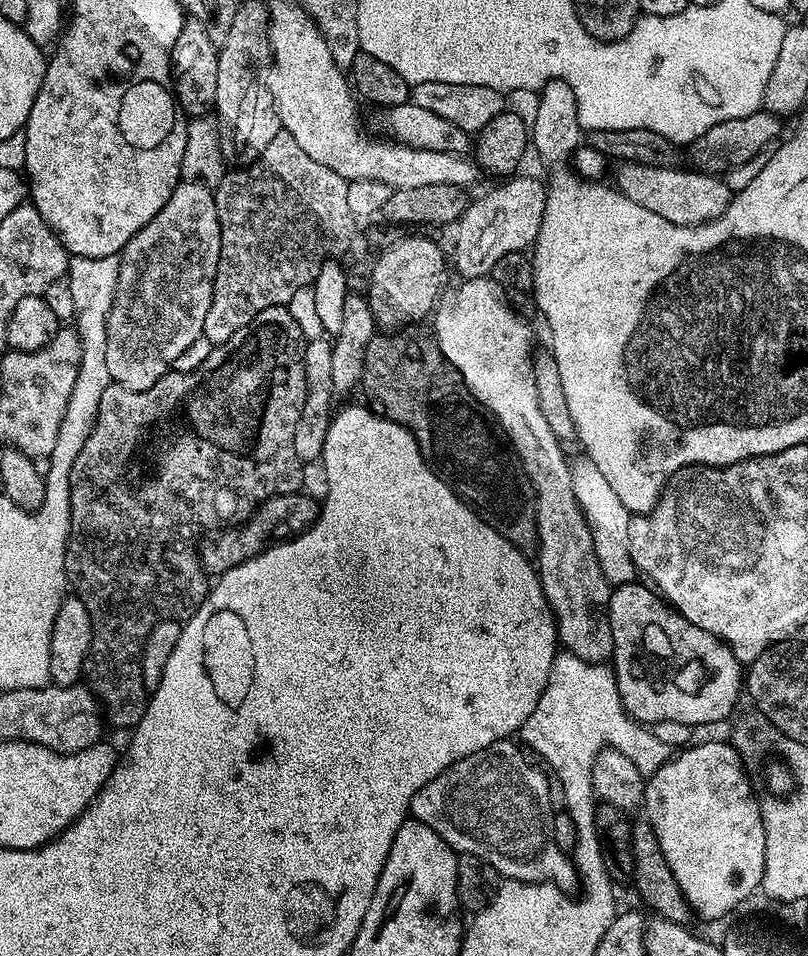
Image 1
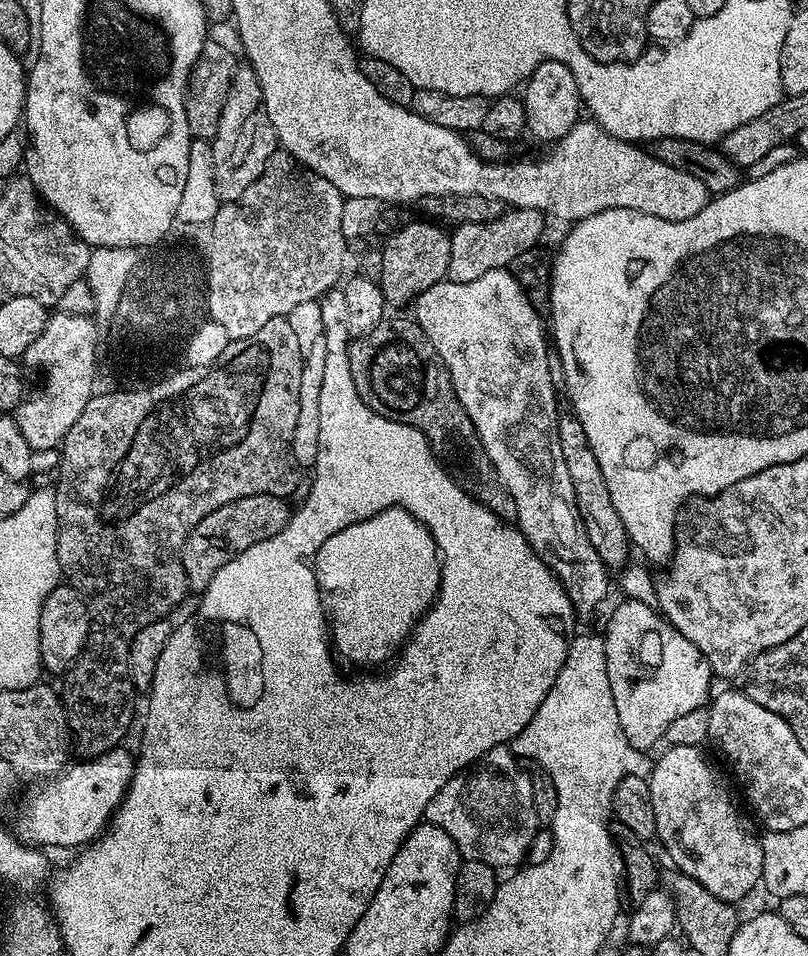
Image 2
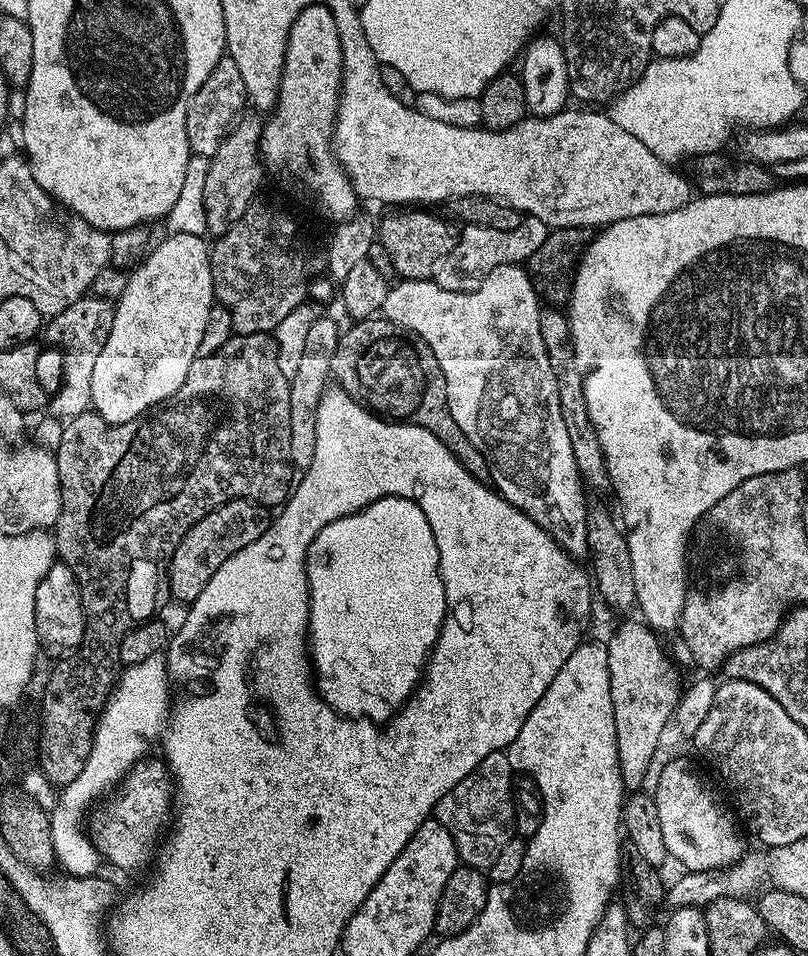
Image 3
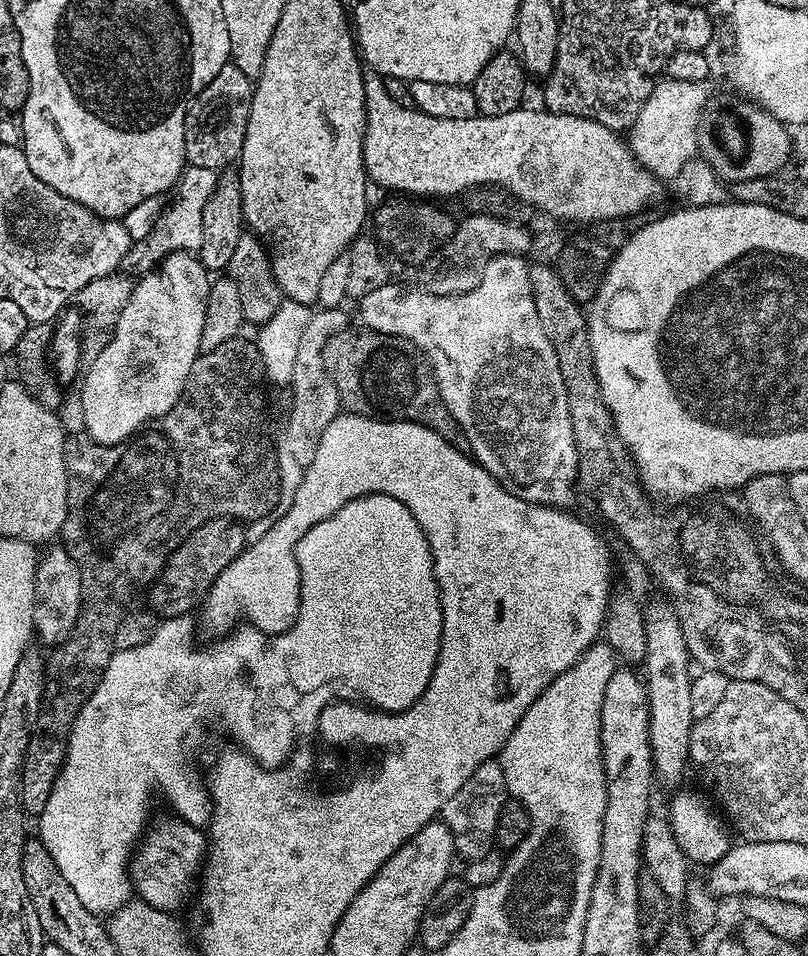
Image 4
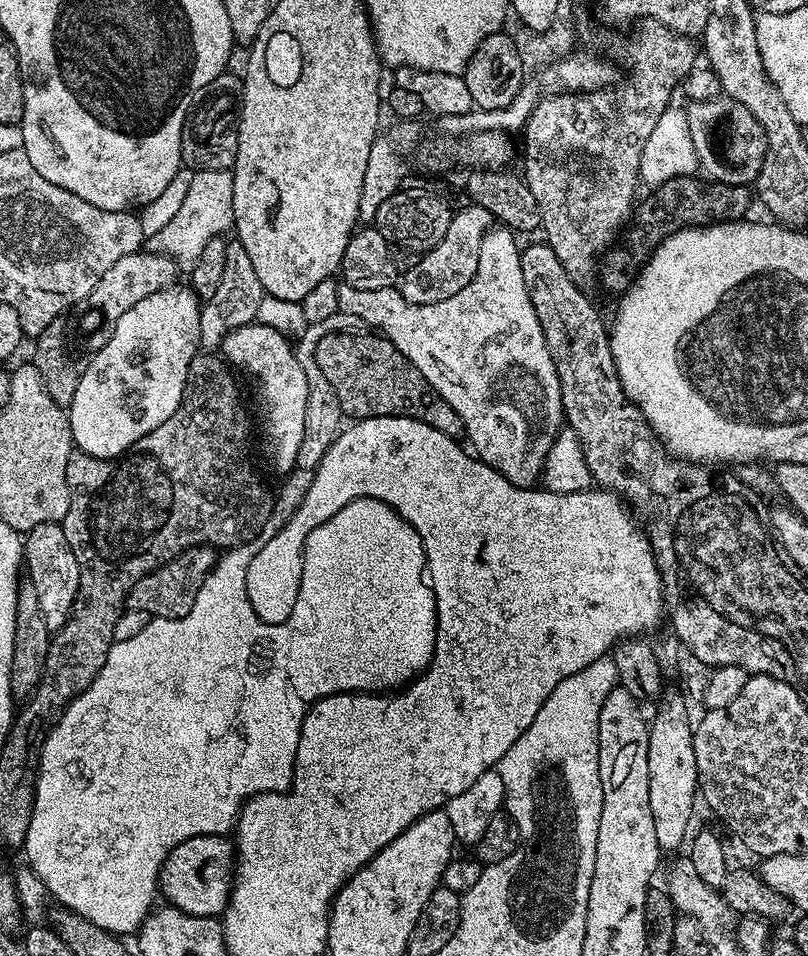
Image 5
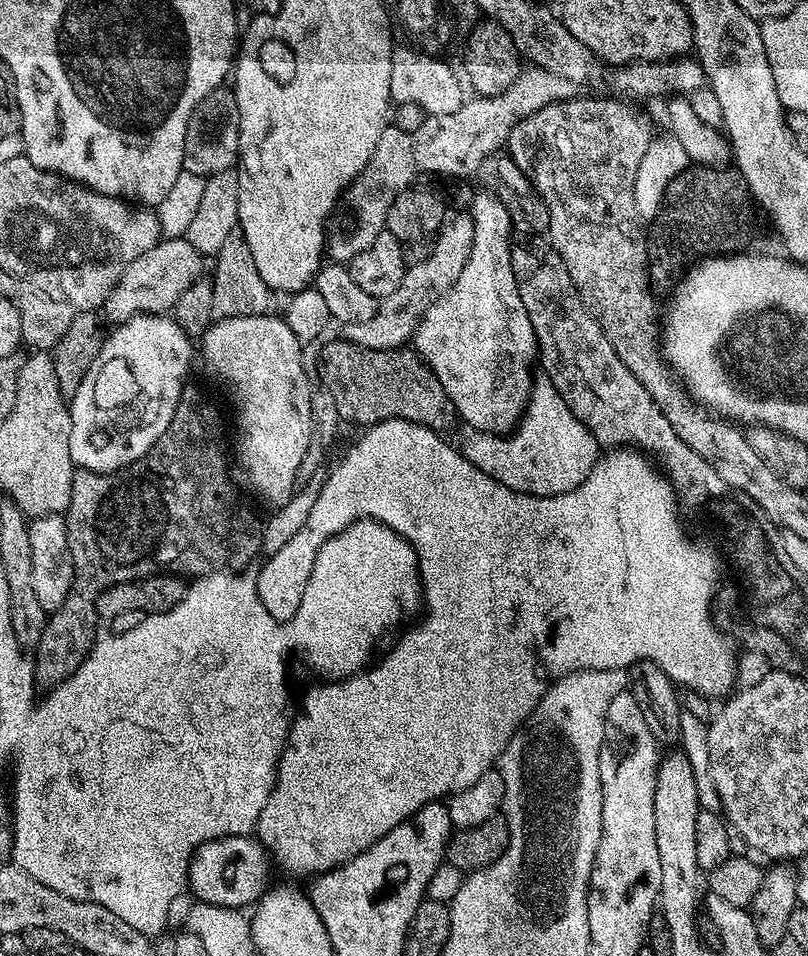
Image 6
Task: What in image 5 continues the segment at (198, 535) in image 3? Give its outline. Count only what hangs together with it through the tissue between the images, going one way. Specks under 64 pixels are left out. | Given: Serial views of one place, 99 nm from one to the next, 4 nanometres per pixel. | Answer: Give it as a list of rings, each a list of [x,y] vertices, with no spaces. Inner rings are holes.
[[[208,538],[192,540],[186,546],[177,550],[166,562],[162,562],[146,578],[140,580],[138,587],[132,591],[132,608],[146,610],[154,618],[165,616],[181,616],[194,606],[202,586],[214,578],[214,574],[223,566],[226,556],[223,551],[215,548]]]

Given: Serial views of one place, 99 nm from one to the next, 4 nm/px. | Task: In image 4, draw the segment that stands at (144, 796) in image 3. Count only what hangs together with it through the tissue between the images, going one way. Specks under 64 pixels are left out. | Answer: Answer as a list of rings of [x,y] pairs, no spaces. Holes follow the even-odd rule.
[[[171,818],[161,824],[153,823],[147,829],[146,835],[139,841],[138,847],[132,853],[130,875],[135,895],[163,912],[179,913],[179,908],[188,900],[188,895],[195,893],[198,888],[198,877],[206,863],[208,855],[208,838],[204,828],[195,828],[185,820]]]

